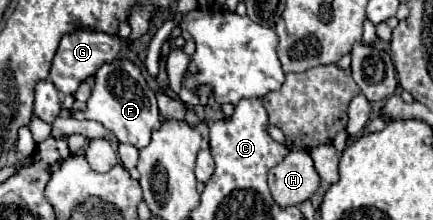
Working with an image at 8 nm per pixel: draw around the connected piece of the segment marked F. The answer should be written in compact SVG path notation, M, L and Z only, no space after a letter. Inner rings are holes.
M118 58L112 64L100 66L94 76L92 96L88 100L88 108L84 112L72 111L72 114L62 108L59 116L80 118L80 120L96 120L106 130L110 130L120 144L132 144L138 150L148 146L152 130L160 128L160 114L156 104L156 94L146 84L142 70L126 58Z

